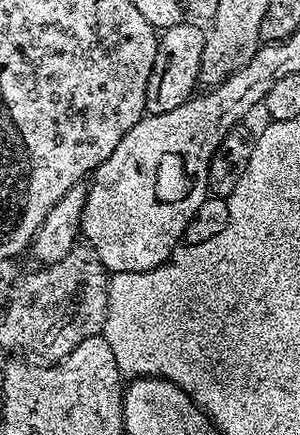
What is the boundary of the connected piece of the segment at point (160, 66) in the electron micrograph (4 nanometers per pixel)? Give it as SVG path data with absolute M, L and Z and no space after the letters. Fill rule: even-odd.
M181 21L175 27L159 32L154 53L154 69L150 69L150 81L146 81L145 112L150 115L170 113L186 100L197 94L200 83L200 66L204 48L205 28L195 27L192 21Z

